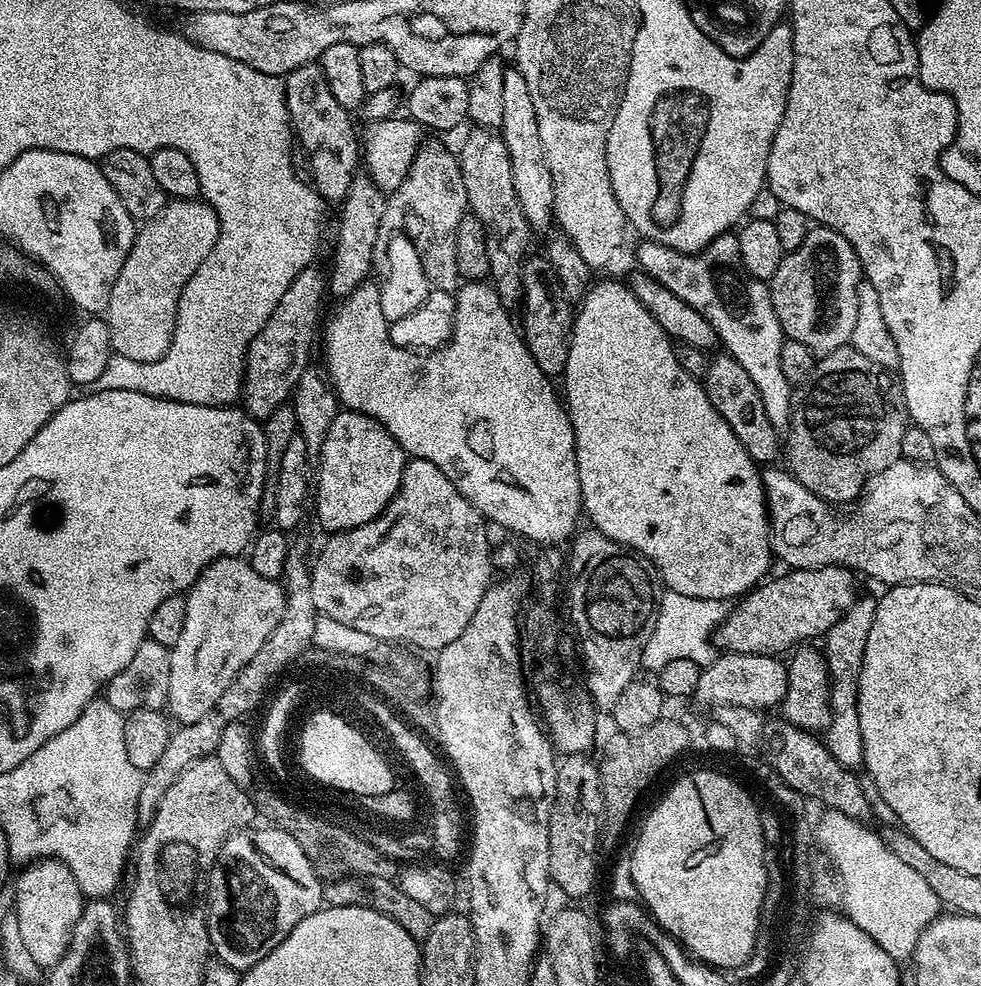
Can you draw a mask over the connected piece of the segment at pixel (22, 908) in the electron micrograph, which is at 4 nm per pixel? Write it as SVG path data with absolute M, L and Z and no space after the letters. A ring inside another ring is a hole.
M41 858L25 867L23 869L24 872L20 877L17 875L14 880L14 888L16 884L16 910L12 913L13 919L16 921L16 929L18 930L18 934L21 935L21 941L25 944L25 949L29 951L30 958L34 959L34 962L38 968L48 970L51 969L52 966L56 965L62 958L62 954L65 953L66 946L69 945L69 940L73 934L73 928L77 924L78 918L81 917L81 912L84 909L84 905L86 903L86 897L82 891L81 881L72 873L70 870L70 866L66 866L60 860L53 860L51 858Z

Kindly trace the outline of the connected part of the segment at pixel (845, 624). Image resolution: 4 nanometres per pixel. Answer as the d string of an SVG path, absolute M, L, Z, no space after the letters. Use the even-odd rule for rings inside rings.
M861 595L846 610L846 614L823 637L822 651L828 663L828 676L832 679L831 706L832 717L826 730L826 743L830 754L837 762L849 770L856 770L864 763L864 739L862 725L858 722L858 686L860 671L866 654L866 638L870 638L870 626L874 626L876 600Z

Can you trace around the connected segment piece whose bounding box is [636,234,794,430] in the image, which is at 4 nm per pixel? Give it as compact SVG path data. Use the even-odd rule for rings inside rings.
M725 234L715 236L701 252L682 253L670 246L662 246L653 240L644 240L636 248L636 260L639 271L645 272L647 276L653 276L658 283L666 286L670 294L678 294L682 302L694 306L710 326L714 326L717 341L725 344L727 355L734 359L750 374L754 386L758 386L760 397L764 399L766 418L770 418L770 426L778 430L787 429L792 417L792 397L794 386L787 380L782 372L781 353L786 339L782 326L778 322L778 314L774 314L774 302L768 289L768 284L763 280L754 278L744 268L742 254L738 250L738 235Z

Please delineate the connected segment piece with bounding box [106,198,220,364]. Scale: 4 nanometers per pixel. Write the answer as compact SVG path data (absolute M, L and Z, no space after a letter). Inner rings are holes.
M169 199L153 220L147 221L132 239L126 262L118 270L106 319L115 355L134 362L152 364L166 354L174 334L178 298L194 270L220 240L216 212L203 199Z

